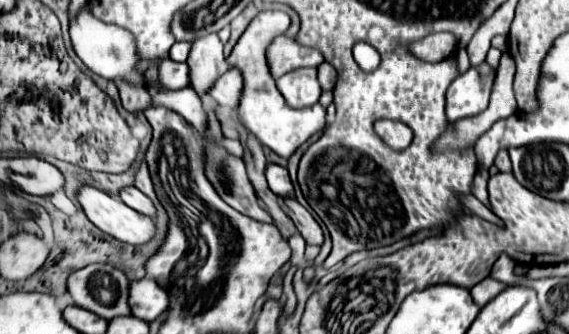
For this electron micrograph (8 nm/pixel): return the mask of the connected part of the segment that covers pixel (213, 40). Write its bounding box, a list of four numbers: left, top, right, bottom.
[187,33,231,95]

